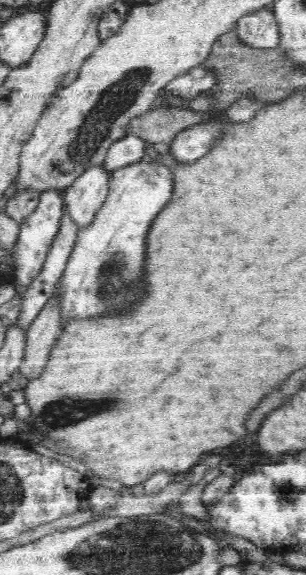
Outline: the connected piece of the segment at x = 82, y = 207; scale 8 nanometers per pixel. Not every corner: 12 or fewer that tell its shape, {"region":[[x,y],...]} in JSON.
{"region":[[87,168],[62,190],[66,209],[87,227],[109,194],[111,174]]}

